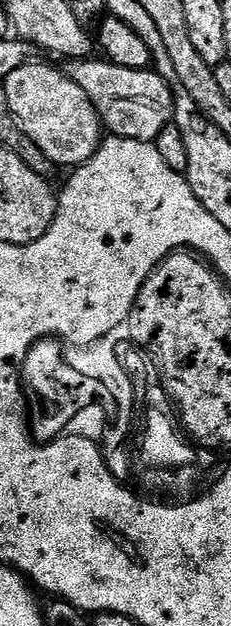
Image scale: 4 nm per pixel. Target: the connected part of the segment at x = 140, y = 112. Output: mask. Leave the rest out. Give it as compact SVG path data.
M94 57L71 61L64 73L88 96L103 127L116 138L135 138L141 142L157 139L158 133L171 125L174 116L171 83L165 82L153 69L133 70Z

